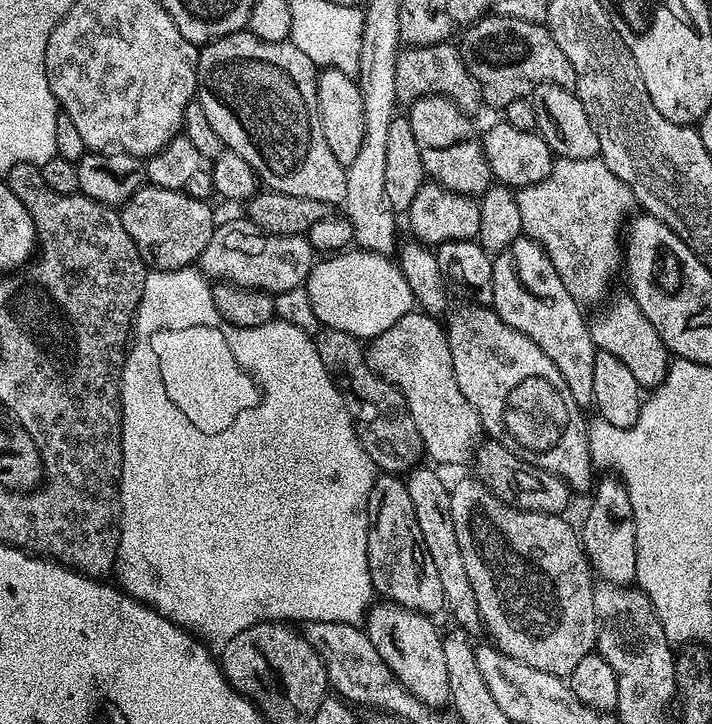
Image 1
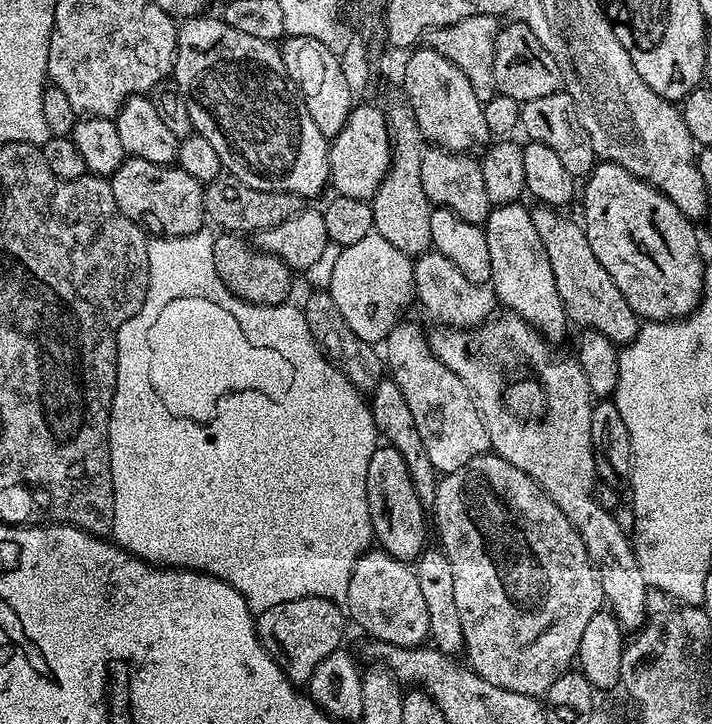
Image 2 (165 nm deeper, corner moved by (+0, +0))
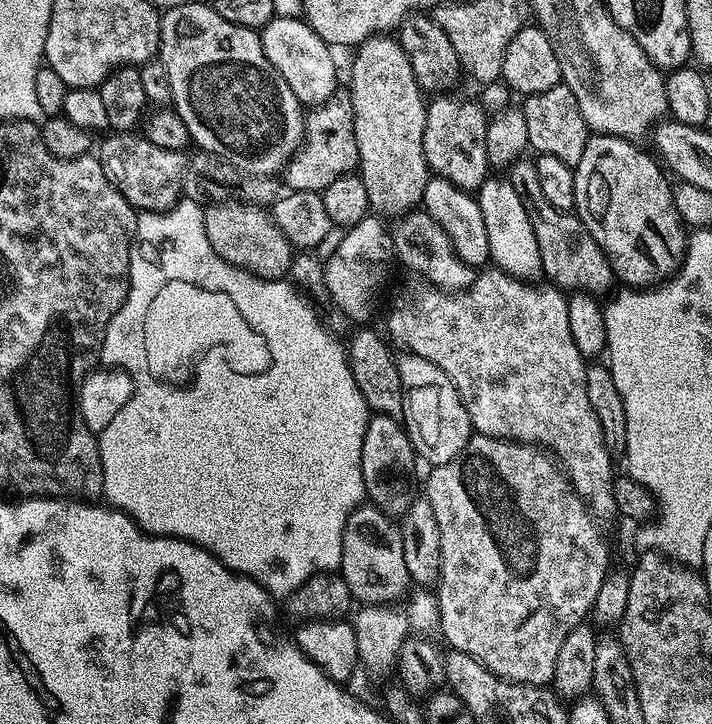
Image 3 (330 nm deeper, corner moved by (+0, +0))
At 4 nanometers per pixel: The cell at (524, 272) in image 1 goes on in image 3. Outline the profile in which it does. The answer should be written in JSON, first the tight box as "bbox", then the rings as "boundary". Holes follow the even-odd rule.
{"bbox":[475,175,542,281],"boundary":[[[493,175],[484,181],[484,185],[475,193],[475,198],[482,210],[482,218],[486,221],[491,263],[504,272],[519,277],[520,280],[531,281],[539,277],[542,269],[538,254],[538,238],[534,238],[534,226],[530,226],[526,206],[522,206],[522,198],[518,198],[512,183],[503,175]]]}

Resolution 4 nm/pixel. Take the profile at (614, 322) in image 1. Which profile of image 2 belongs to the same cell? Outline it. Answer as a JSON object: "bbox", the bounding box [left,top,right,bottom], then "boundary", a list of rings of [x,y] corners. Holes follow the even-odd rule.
{"bbox":[531,206,642,346],"boundary":[[[551,206],[533,207],[531,214],[534,230],[538,230],[542,246],[546,246],[550,270],[554,270],[554,283],[558,285],[558,298],[562,298],[569,321],[575,327],[577,324],[577,329],[593,328],[598,334],[606,334],[606,338],[618,346],[629,344],[638,334],[642,321],[634,310],[630,310],[630,302],[622,298],[622,290],[614,286],[614,278],[606,274],[606,266],[594,258],[594,250],[590,250],[583,227]]]}

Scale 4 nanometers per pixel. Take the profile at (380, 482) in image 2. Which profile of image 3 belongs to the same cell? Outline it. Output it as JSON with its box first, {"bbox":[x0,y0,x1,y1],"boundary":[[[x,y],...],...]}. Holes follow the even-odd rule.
{"bbox":[362,414,418,514],"boundary":[[[376,414],[366,426],[366,438],[362,438],[362,478],[367,499],[389,514],[402,514],[412,504],[412,475],[416,472],[418,457],[416,447],[408,436],[408,429],[397,417]]]}

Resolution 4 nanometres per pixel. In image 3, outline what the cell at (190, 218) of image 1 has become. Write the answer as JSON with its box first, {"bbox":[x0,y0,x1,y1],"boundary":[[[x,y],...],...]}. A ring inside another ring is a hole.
{"bbox":[98,131,188,212],"boundary":[[[113,131],[104,141],[98,144],[98,159],[101,166],[106,170],[106,178],[123,194],[133,208],[140,212],[169,212],[173,206],[184,196],[184,179],[188,173],[187,151],[166,150],[162,146],[154,146],[154,142],[147,140],[142,134],[135,131]]]}

